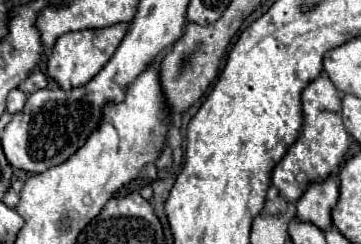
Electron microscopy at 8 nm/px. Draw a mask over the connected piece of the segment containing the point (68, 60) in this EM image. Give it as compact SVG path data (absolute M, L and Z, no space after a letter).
M113 24L105 28L93 28L93 30L79 30L79 32L67 32L57 38L51 58L47 62L47 74L63 88L71 90L77 86L85 86L115 54L117 46L121 44L123 36L127 32L127 24Z

